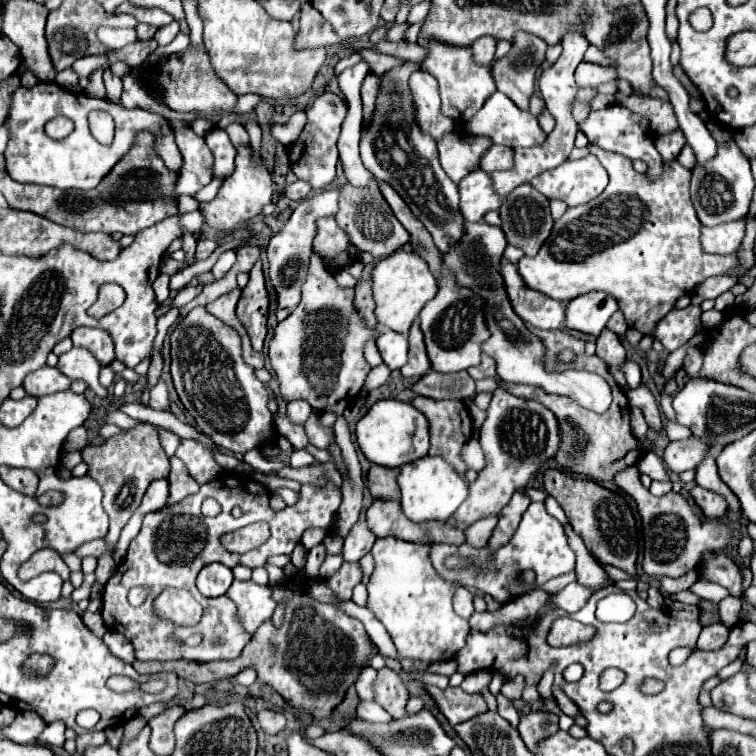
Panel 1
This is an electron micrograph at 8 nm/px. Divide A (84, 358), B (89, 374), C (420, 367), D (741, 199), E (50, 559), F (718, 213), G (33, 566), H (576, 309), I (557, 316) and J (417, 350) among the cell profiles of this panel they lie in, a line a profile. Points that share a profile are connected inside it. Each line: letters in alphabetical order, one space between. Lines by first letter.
A B
C J
D F
E G
H
I

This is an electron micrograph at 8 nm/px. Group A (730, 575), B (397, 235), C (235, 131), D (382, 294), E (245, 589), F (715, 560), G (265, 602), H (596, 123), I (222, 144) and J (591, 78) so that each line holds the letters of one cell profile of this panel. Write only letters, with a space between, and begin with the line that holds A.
A F
B
C
D
E G
H
I
J

